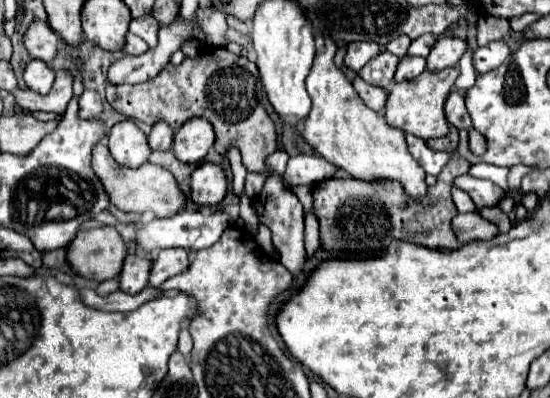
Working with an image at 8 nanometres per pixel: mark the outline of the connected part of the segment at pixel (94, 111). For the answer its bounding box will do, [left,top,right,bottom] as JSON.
[79,90,103,120]

